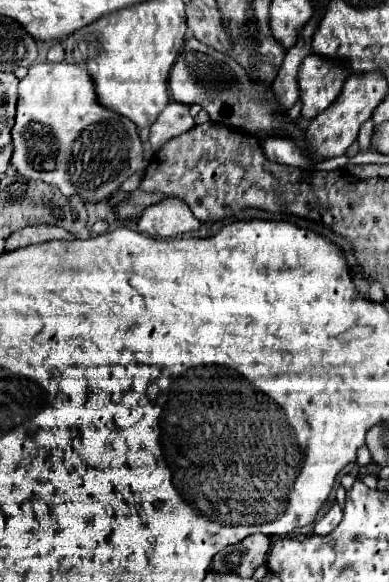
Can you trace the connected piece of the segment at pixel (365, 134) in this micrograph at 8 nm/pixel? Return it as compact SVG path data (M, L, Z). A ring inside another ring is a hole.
M367 120L365 126L359 130L359 146L363 152L369 150L369 140L371 140L371 132L373 132L373 120Z

